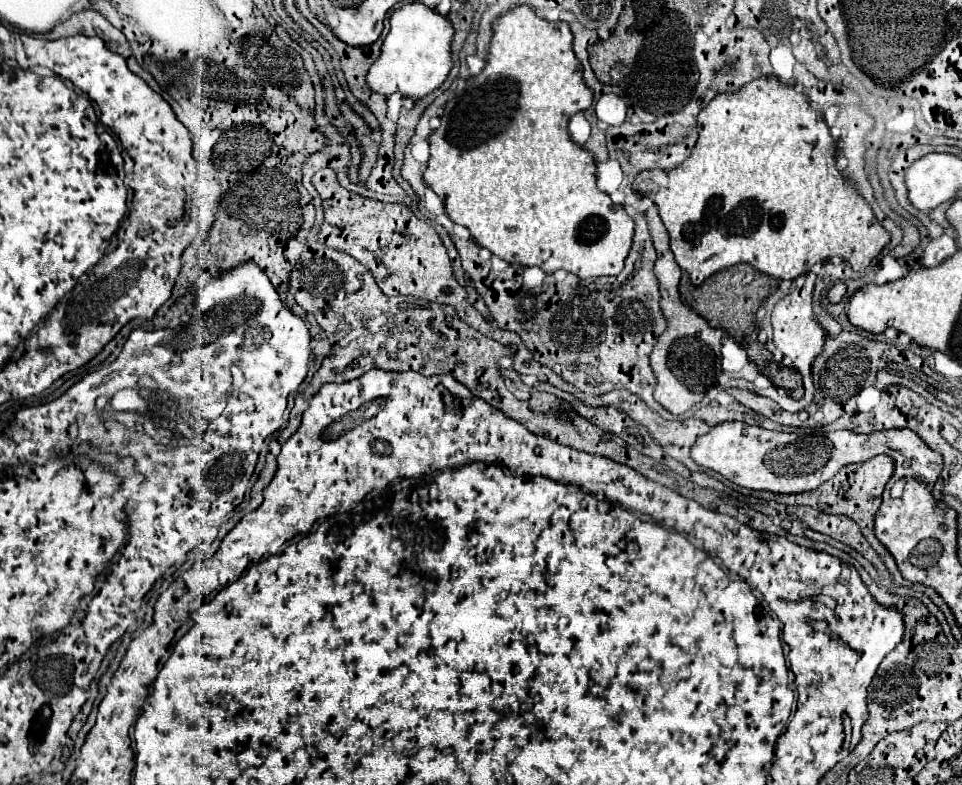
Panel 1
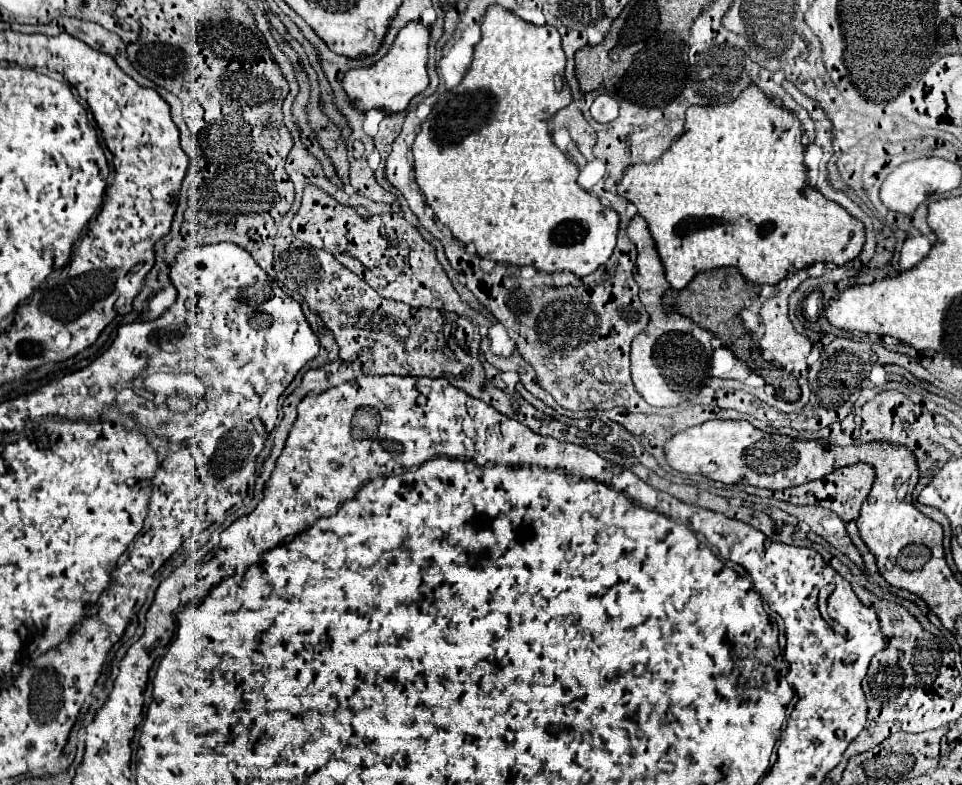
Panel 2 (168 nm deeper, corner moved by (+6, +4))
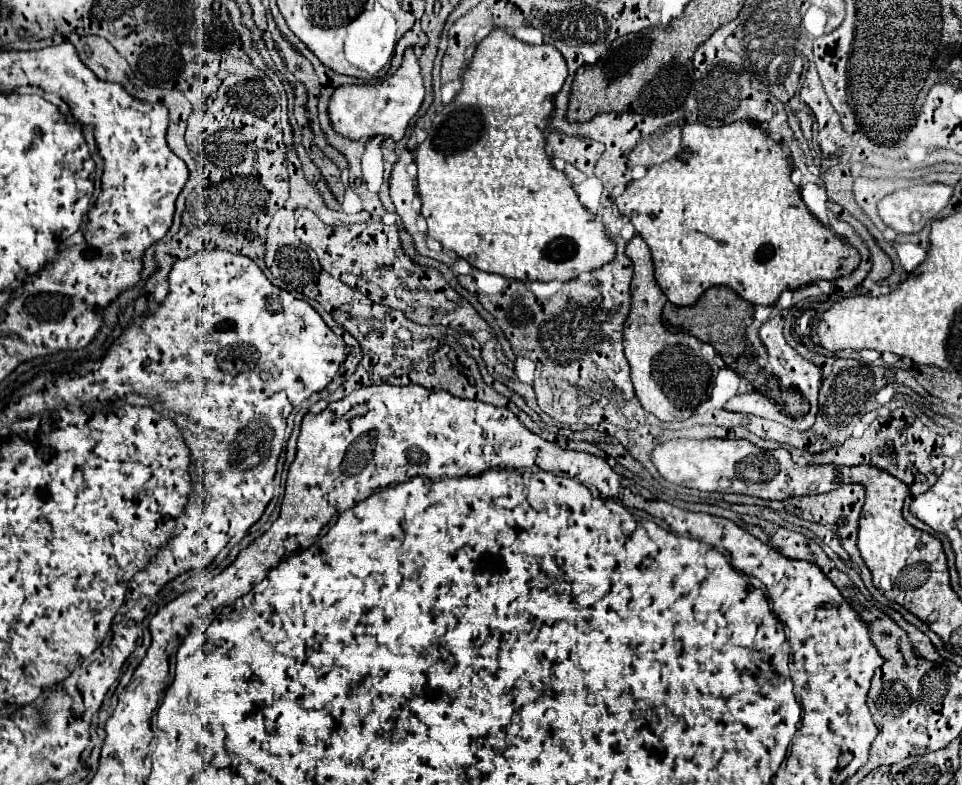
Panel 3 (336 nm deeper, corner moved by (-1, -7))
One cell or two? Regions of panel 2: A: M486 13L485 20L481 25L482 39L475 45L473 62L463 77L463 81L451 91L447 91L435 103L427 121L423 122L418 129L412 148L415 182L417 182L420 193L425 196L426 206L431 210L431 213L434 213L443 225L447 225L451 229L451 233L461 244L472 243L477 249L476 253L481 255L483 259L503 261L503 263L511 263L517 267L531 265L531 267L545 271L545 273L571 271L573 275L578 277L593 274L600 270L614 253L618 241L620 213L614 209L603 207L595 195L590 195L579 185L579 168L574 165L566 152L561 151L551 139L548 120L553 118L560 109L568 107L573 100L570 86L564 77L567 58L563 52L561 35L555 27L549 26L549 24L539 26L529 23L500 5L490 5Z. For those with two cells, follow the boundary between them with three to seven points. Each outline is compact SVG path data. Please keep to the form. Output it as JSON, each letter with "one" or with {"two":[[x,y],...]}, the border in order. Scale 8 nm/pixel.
{"A":"one"}

